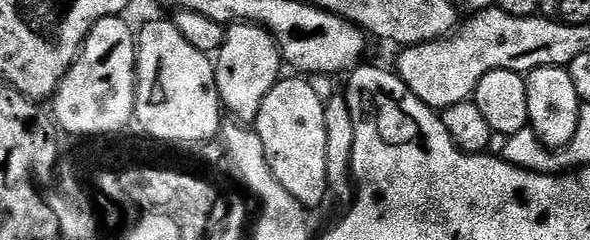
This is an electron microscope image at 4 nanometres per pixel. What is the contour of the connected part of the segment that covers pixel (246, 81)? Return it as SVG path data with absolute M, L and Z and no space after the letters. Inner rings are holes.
M259 24L229 25L222 49L217 52L214 60L216 86L223 109L229 115L231 112L235 121L257 121L260 106L264 98L268 98L268 90L272 90L272 86L276 86L283 75L282 68L284 69L282 51L278 49L274 35L267 28L262 28Z

